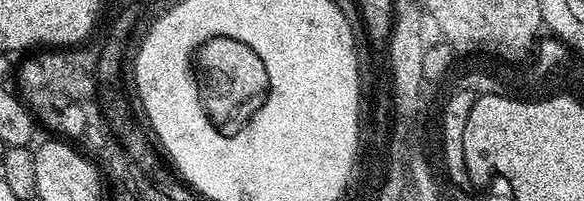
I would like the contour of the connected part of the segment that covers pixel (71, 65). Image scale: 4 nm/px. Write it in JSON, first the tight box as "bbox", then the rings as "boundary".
{"bbox":[17,46,101,137],"boundary":[[[98,46],[73,47],[60,51],[43,51],[37,57],[27,60],[17,69],[18,94],[29,107],[34,118],[41,122],[52,134],[66,137],[75,129],[75,121],[81,123],[89,121],[89,117],[95,113],[93,109],[93,91],[96,89],[96,71],[101,50]]]}

